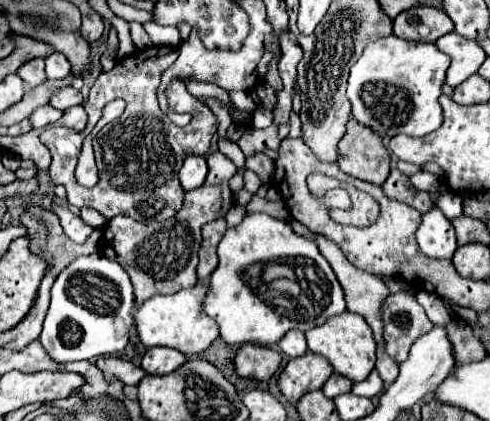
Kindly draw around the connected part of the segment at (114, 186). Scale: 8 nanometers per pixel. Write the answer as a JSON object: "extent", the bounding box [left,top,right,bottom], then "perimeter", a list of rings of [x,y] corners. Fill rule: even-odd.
{"extent":[41,47,219,223],"perimeter":[[[175,47],[135,49],[129,57],[117,61],[111,71],[105,71],[97,77],[85,103],[87,125],[83,131],[77,133],[67,127],[45,129],[41,141],[45,141],[53,155],[53,163],[49,167],[51,183],[65,185],[69,203],[83,203],[83,207],[97,209],[105,219],[113,219],[115,215],[129,215],[139,223],[165,221],[181,209],[185,193],[177,181],[181,161],[187,155],[205,155],[209,151],[219,121],[203,101],[199,115],[195,115],[187,127],[173,125],[169,117],[159,109],[157,87],[161,73],[171,67],[178,56],[179,51]],[[113,99],[125,101],[125,115],[105,125],[95,135],[99,181],[95,187],[81,187],[75,181],[75,165],[77,153],[81,153],[81,141],[99,121],[101,109]]]}

